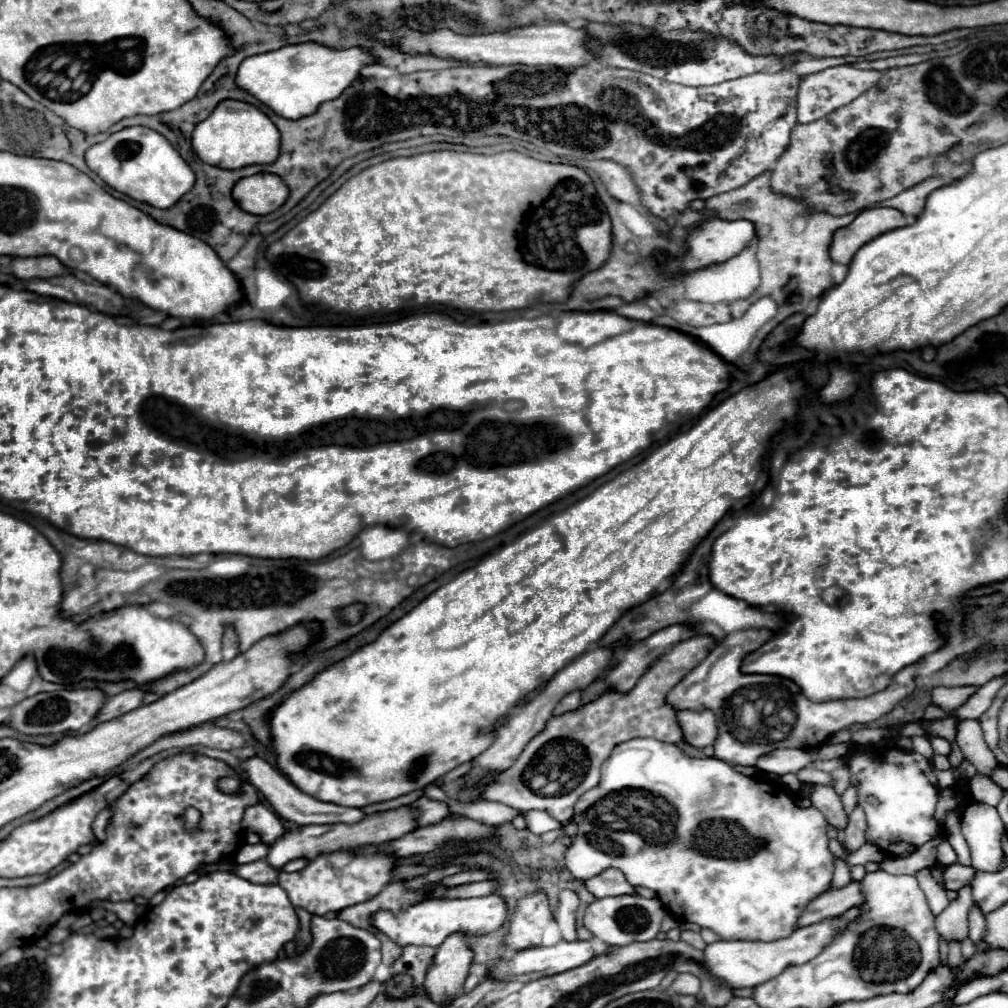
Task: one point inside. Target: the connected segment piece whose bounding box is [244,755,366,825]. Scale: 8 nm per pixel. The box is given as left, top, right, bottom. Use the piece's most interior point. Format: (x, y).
(286, 800)

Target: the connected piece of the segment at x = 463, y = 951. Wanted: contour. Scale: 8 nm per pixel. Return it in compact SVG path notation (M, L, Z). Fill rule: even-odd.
M452 933L438 947L424 983L424 989L436 1003L448 1003L462 989L472 965L472 957L474 953L462 933Z

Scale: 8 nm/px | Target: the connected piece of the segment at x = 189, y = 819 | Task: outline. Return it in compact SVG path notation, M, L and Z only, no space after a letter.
M188 807L182 813L182 821L184 821L184 829L186 831L196 831L198 825L200 825L200 811L194 809L194 807Z

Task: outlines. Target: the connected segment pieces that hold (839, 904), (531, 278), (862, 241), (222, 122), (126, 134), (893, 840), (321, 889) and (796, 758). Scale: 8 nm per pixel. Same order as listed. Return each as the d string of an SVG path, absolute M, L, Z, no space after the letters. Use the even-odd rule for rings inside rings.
M852 881L844 889L824 891L822 895L814 897L806 905L802 915L798 917L796 927L806 927L806 925L814 925L814 923L818 923L822 919L828 919L828 917L838 917L844 911L848 911L850 907L860 905L862 899L864 897L860 893L860 881Z
M430 151L418 153L412 157L392 157L378 165L366 167L352 179L348 179L336 193L332 193L316 211L306 215L296 227L292 227L282 239L272 243L266 249L268 263L292 285L296 285L300 299L306 305L318 305L332 309L334 313L352 313L352 311L378 311L378 309L398 309L402 305L428 305L440 303L456 309L470 311L510 311L528 307L534 301L560 303L570 295L570 287L584 273L598 269L608 259L608 249L612 249L610 217L604 205L596 197L596 189L586 175L586 171L564 165L564 163L546 163L534 157L528 157L520 151L502 151L494 155L478 155L470 151ZM530 207L524 215L518 209Z
M876 207L876 209L866 209L858 213L852 225L846 229L840 229L834 233L834 243L830 247L830 255L836 263L848 265L856 251L872 241L874 237L904 227L906 219L900 211L896 209L886 209L886 207Z
M220 101L220 105L192 131L192 149L208 165L240 169L256 163L272 163L280 151L280 133L272 121L254 105L242 101Z
M126 127L112 133L106 141L92 145L86 151L86 165L112 189L158 209L172 207L194 187L194 171L188 163L164 135L148 127Z
M866 745L866 747L854 747L848 755L840 757L840 763L850 771L850 785L854 785L858 791L856 805L860 805L866 815L868 843L876 845L880 851L884 851L890 857L908 857L916 849L920 849L922 845L926 845L928 841L940 835L940 823L934 819L934 811L938 803L938 779L936 779L934 767L924 755L916 751L898 749L896 745L890 745L884 749Z
M374 845L360 849L364 849L364 857L348 857L348 851L330 853L328 857L316 857L298 873L280 871L278 885L288 893L294 907L302 907L312 915L326 915L328 911L342 911L360 901L368 901L368 897L374 897L390 883L394 857L376 857L376 853L372 853L372 849L376 849Z
M776 749L776 753L768 753L756 761L756 767L764 773L798 773L812 761L812 755L804 749Z

